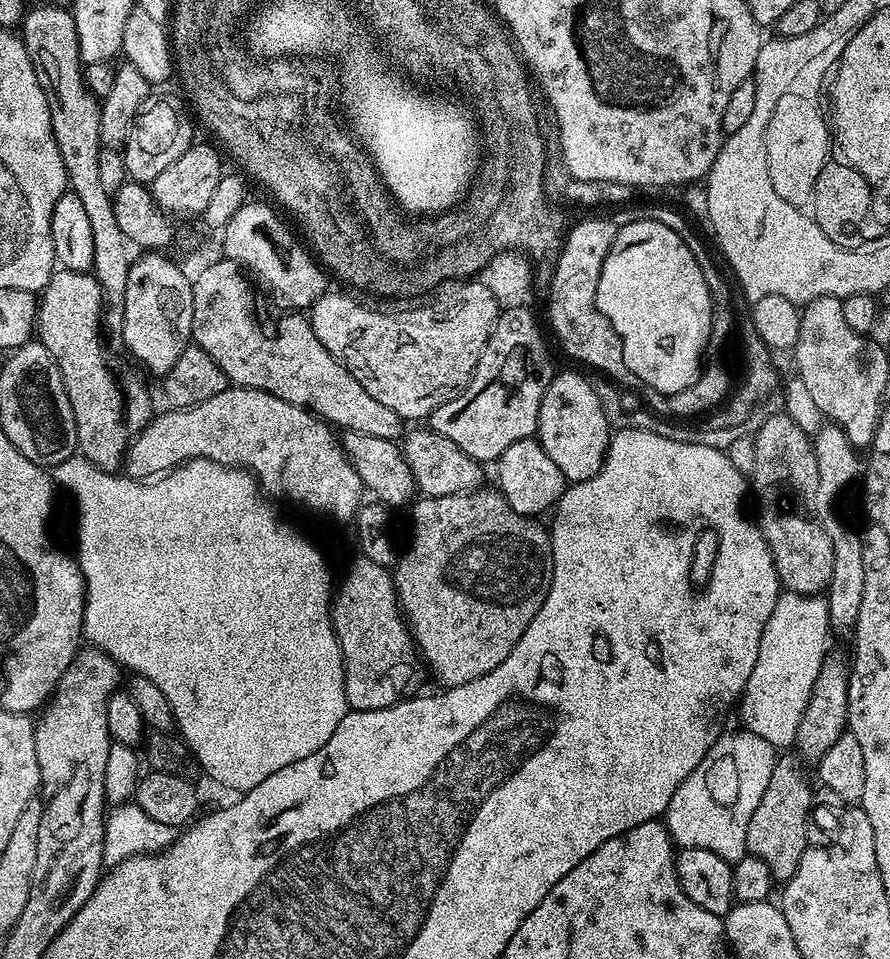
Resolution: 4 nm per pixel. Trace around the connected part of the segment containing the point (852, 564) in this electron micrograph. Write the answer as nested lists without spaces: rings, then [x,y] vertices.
[[[828,422],[814,433],[812,445],[818,458],[818,494],[814,501],[814,511],[820,519],[820,525],[830,534],[830,542],[834,546],[834,574],[830,574],[830,582],[826,589],[828,602],[828,626],[833,633],[851,633],[858,622],[858,606],[862,606],[862,586],[864,585],[864,567],[862,566],[863,539],[836,513],[836,499],[843,488],[859,481],[862,476],[861,453],[849,443],[846,434],[836,424]]]

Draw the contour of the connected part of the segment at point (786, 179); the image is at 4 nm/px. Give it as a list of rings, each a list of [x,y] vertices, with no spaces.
[[[783,96],[770,114],[770,126],[766,126],[766,170],[770,170],[770,182],[774,182],[774,191],[778,198],[786,198],[795,208],[803,209],[811,205],[814,186],[825,165],[829,163],[828,144],[830,148],[830,124],[826,112],[812,96]]]

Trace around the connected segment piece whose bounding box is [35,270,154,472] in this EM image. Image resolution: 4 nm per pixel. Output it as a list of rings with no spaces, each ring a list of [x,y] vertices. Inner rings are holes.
[[[53,271],[50,282],[38,296],[35,335],[39,344],[46,346],[49,354],[56,359],[56,365],[62,374],[62,382],[70,398],[70,410],[74,410],[79,455],[94,462],[94,466],[104,472],[116,472],[123,465],[124,457],[128,455],[128,445],[131,444],[132,437],[149,424],[154,409],[152,396],[148,393],[148,384],[139,376],[141,373],[131,363],[123,364],[122,361],[108,356],[107,350],[104,349],[105,341],[102,339],[104,305],[104,292],[92,272]]]

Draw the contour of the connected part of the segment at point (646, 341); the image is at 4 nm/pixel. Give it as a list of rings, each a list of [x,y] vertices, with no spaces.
[[[640,220],[617,227],[606,262],[602,262],[596,309],[620,335],[622,358],[633,377],[645,384],[645,389],[660,392],[667,398],[699,378],[702,371],[700,355],[713,339],[713,302],[702,276],[702,266],[691,253],[690,246],[674,230],[656,220]]]

